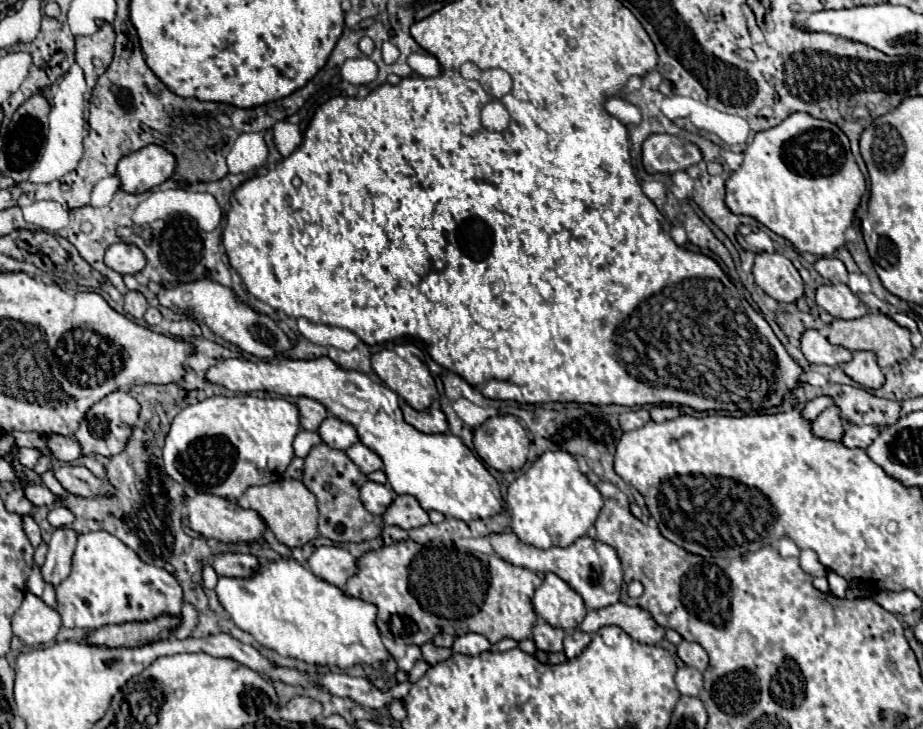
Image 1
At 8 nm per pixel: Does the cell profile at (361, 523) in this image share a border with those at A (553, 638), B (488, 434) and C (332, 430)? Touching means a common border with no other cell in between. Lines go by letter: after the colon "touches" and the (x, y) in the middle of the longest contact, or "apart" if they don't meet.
A: apart
B: apart
C: touches (333, 448)

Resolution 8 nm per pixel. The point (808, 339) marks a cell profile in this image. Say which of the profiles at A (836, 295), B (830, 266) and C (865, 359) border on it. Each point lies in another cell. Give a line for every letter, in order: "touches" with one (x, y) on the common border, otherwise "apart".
A: apart
B: apart
C: touches (848, 360)

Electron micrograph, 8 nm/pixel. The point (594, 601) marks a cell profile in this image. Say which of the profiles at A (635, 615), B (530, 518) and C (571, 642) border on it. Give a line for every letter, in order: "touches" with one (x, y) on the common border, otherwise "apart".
A: touches (603, 607)
B: touches (545, 548)
C: apart

